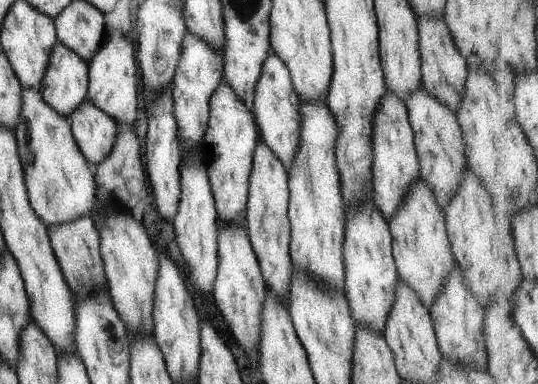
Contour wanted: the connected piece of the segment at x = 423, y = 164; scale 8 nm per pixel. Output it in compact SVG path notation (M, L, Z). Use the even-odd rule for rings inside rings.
M421 84L407 94L404 104L413 133L419 176L428 184L442 210L455 192L461 175L466 170L464 144L457 117L454 111L432 97Z

